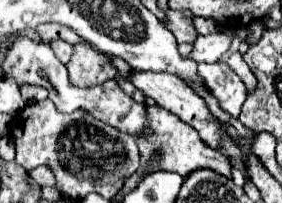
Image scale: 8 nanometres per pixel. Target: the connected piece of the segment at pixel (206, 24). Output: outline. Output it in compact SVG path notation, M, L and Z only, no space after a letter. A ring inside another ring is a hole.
M194 16L193 22L197 32L201 35L213 34L216 32L216 29L219 31L219 24L217 25L217 23L212 19Z

